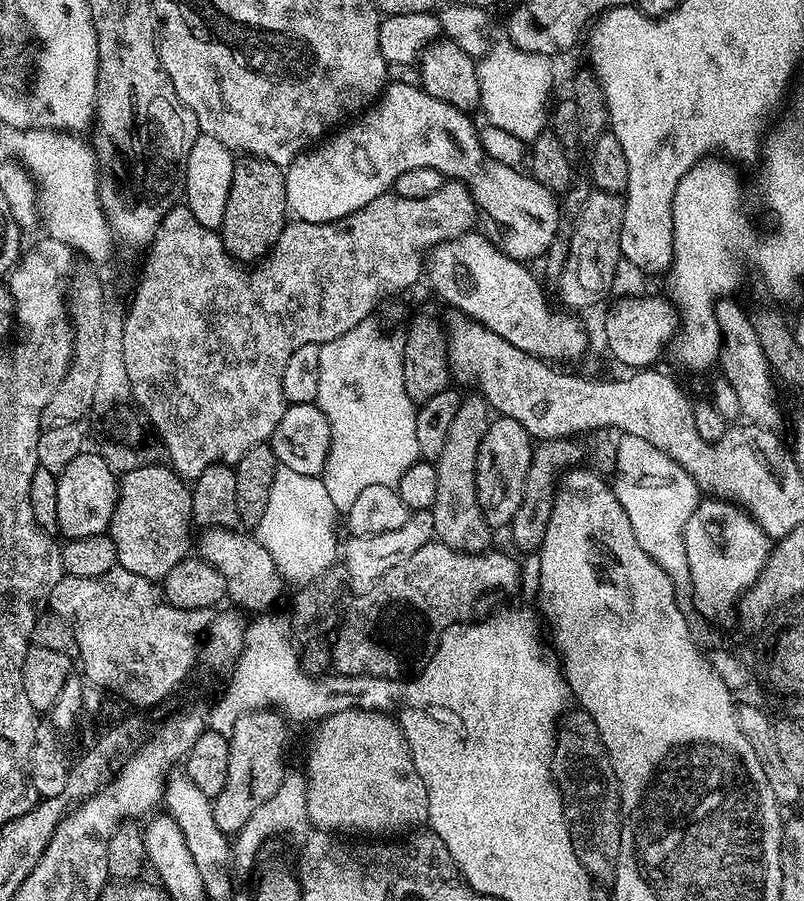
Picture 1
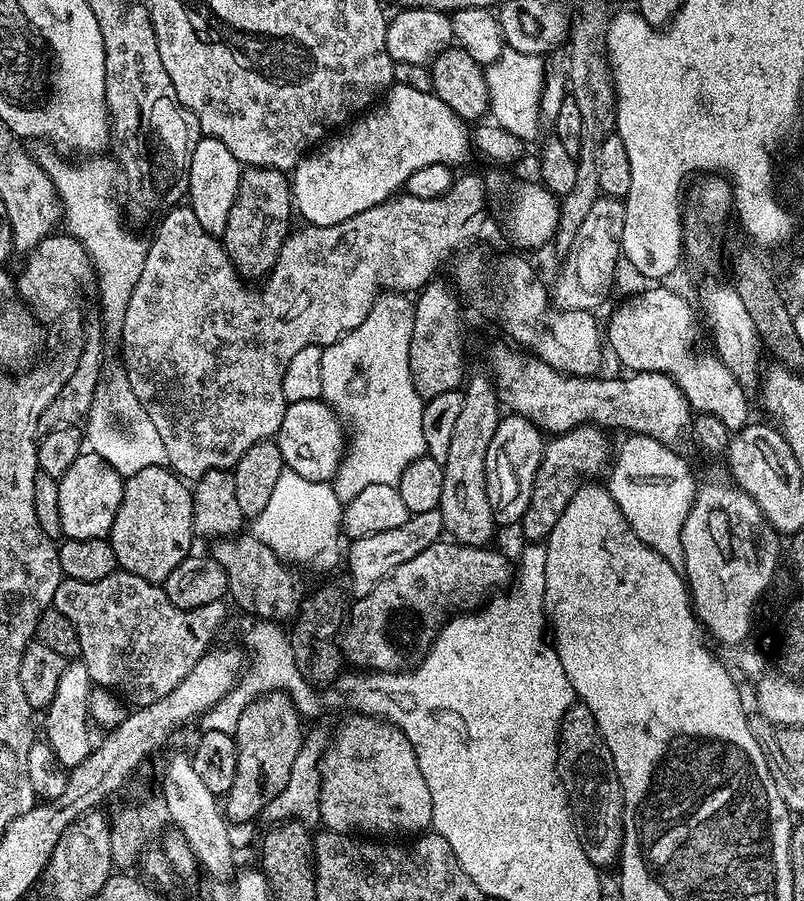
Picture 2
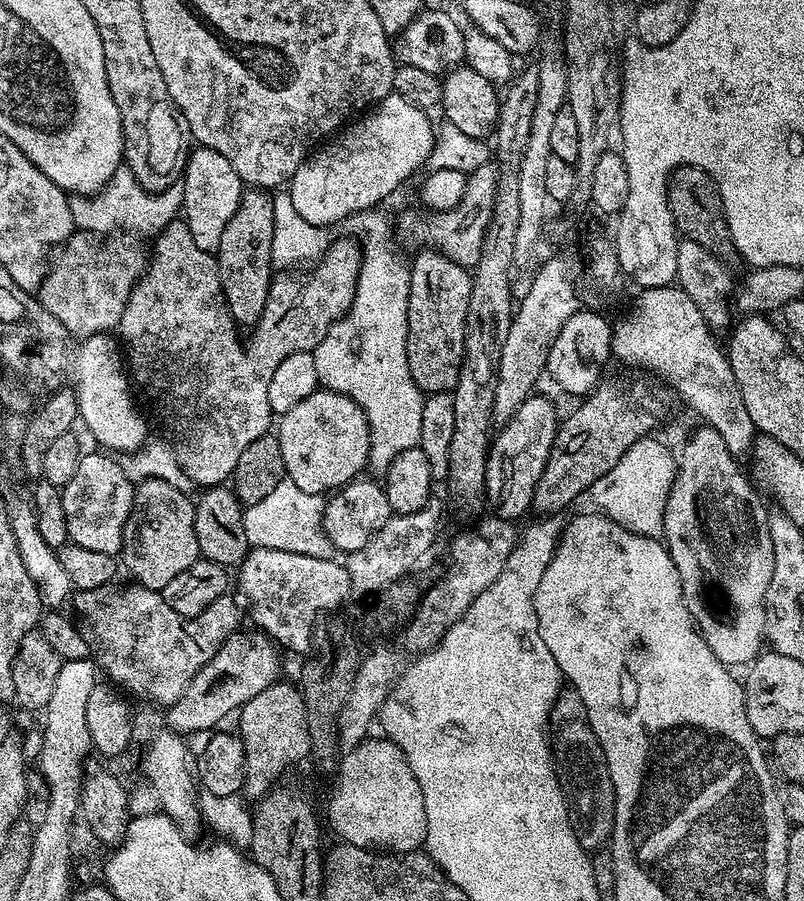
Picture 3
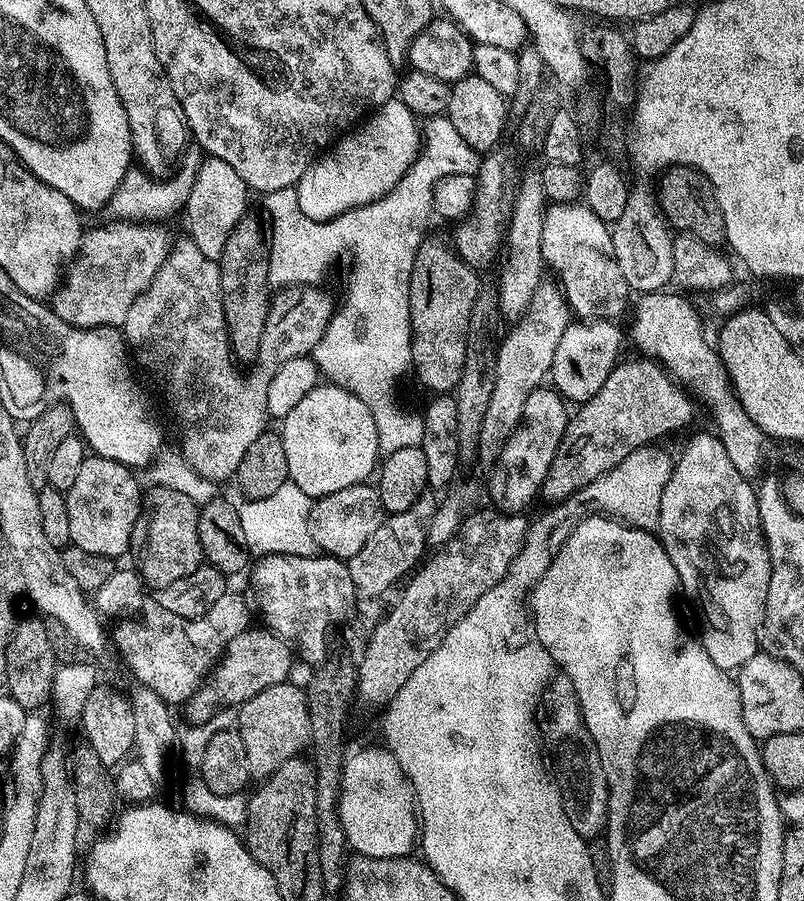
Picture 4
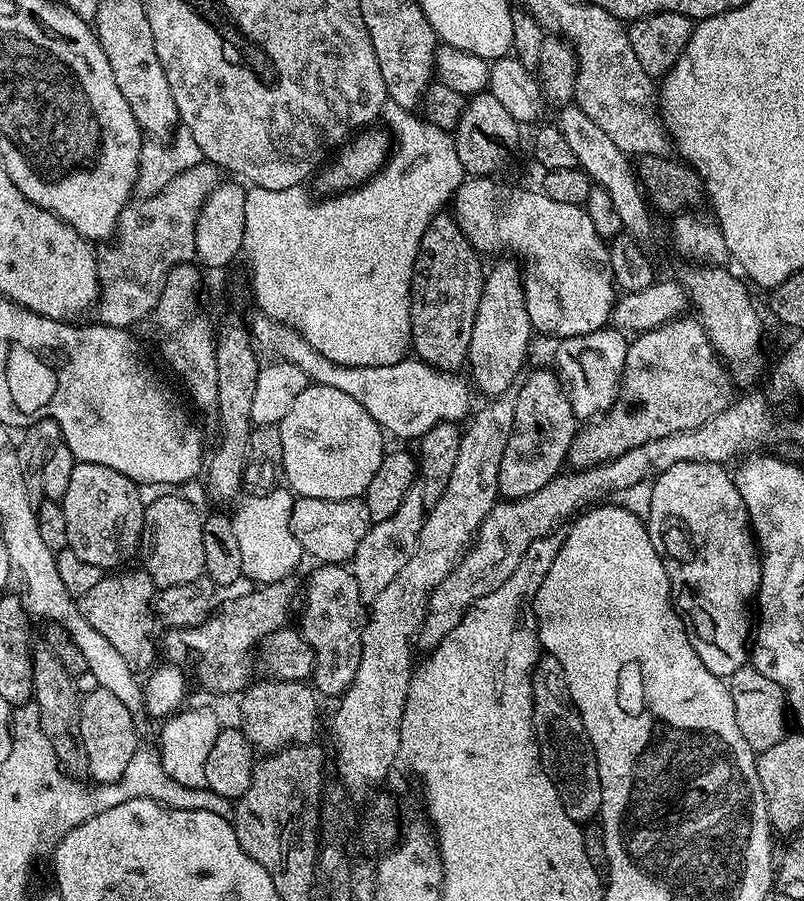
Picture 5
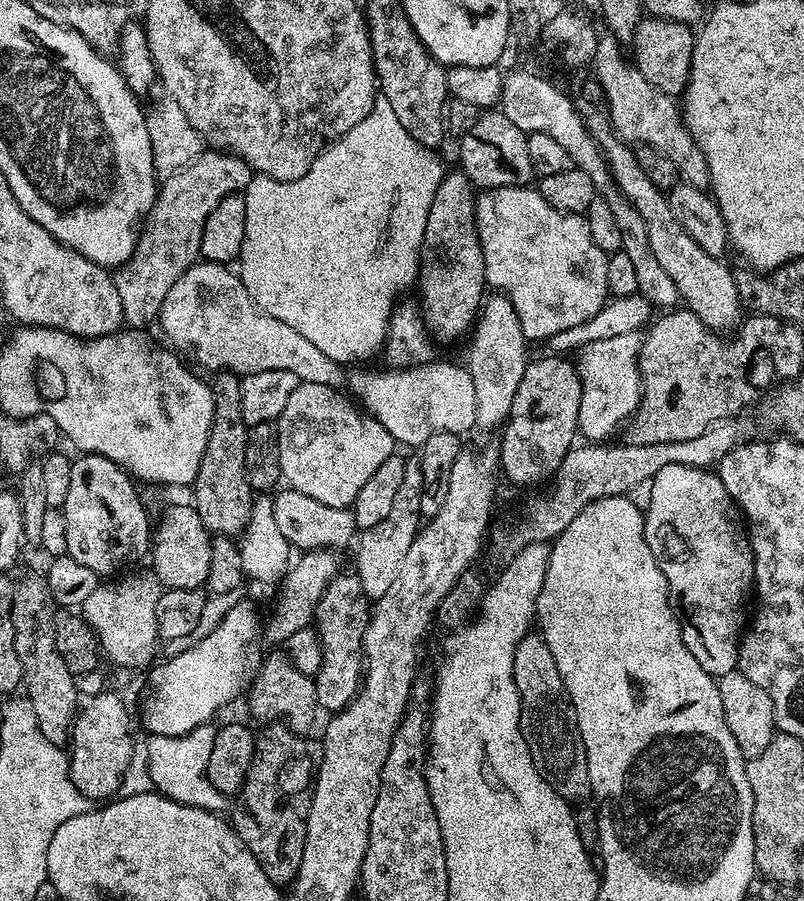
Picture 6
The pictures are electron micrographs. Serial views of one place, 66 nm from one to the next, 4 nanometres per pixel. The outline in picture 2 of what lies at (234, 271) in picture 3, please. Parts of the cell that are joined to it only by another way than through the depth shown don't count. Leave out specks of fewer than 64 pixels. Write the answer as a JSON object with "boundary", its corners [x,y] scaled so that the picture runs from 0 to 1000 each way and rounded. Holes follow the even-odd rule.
{"boundary":[[[312,184],[300,190],[294,223],[286,229],[286,242],[276,263],[279,280],[300,309],[322,312],[338,301],[353,266],[361,261],[358,239],[364,235],[361,200],[354,192],[343,186]]]}

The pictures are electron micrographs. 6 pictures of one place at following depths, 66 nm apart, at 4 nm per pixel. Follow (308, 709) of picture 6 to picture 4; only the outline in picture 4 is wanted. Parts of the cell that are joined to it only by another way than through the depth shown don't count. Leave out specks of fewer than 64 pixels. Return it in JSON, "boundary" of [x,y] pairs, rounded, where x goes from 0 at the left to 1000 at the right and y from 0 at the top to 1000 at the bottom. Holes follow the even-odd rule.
{"boundary":[[[364,757],[336,761],[326,766],[316,774],[297,782],[303,789],[303,816],[300,817],[306,828],[306,837],[311,850],[323,857],[327,851],[353,842],[358,836],[373,830],[378,820],[382,820],[382,811],[386,802],[383,791],[383,769]]]}

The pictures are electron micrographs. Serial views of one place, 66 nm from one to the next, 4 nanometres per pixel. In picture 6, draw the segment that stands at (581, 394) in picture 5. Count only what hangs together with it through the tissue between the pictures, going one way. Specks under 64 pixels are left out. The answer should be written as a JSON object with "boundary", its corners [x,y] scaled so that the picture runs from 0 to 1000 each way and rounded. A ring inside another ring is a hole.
{"boundary":[[[795,367],[765,372],[764,375],[736,378],[715,392],[714,403],[724,428],[724,442],[719,451],[719,479],[728,489],[751,491],[765,485],[761,483],[772,478],[774,472],[796,450],[797,376]]]}

